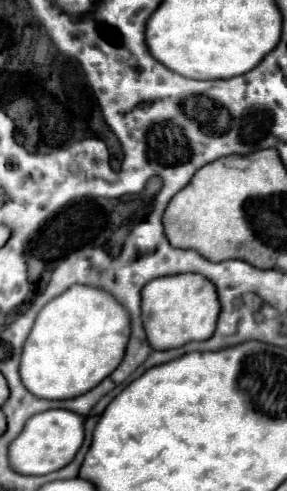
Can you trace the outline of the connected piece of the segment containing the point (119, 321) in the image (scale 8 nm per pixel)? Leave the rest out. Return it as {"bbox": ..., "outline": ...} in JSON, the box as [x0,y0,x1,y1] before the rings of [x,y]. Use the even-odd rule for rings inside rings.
{"bbox":[20,284,130,400],"outline":[[[74,284],[48,302],[24,344],[20,376],[38,398],[64,400],[80,396],[110,376],[124,358],[130,338],[130,314],[104,288]]]}

